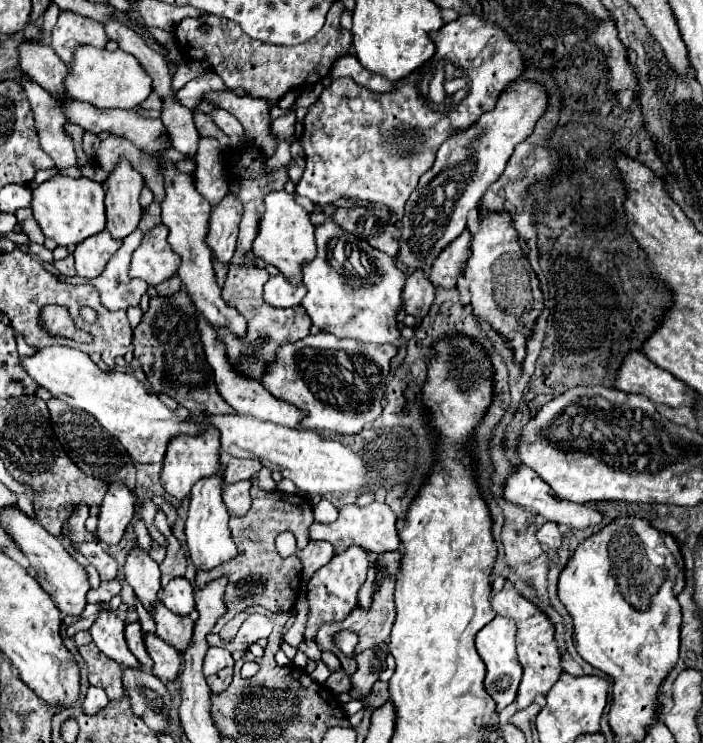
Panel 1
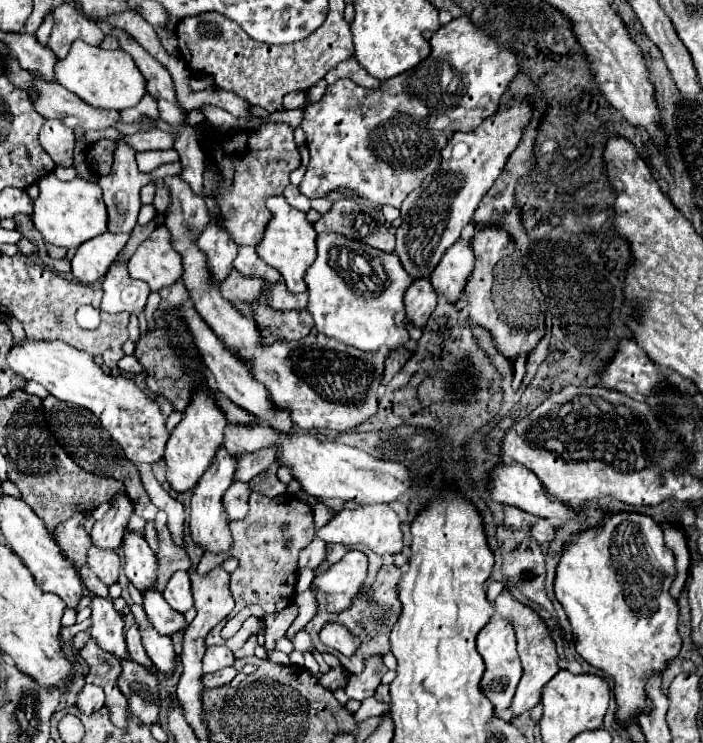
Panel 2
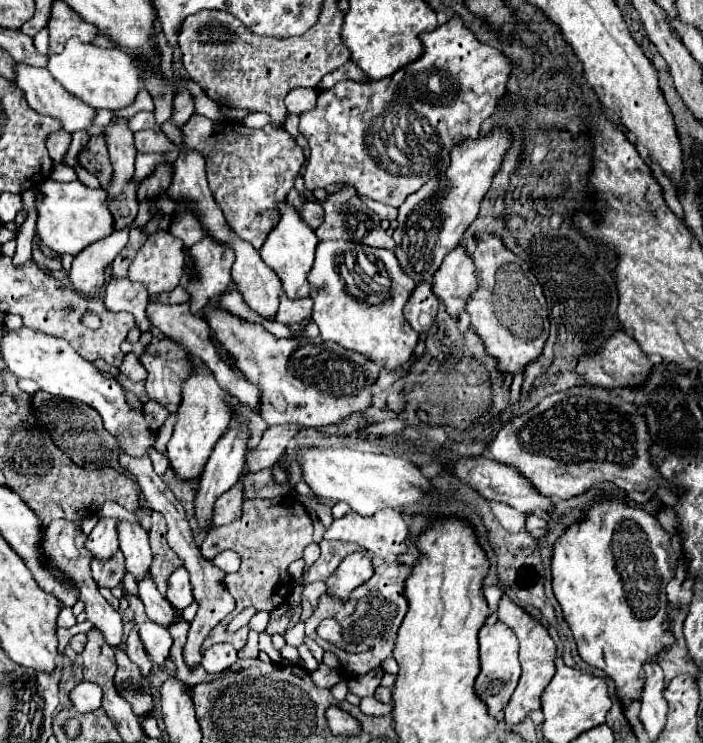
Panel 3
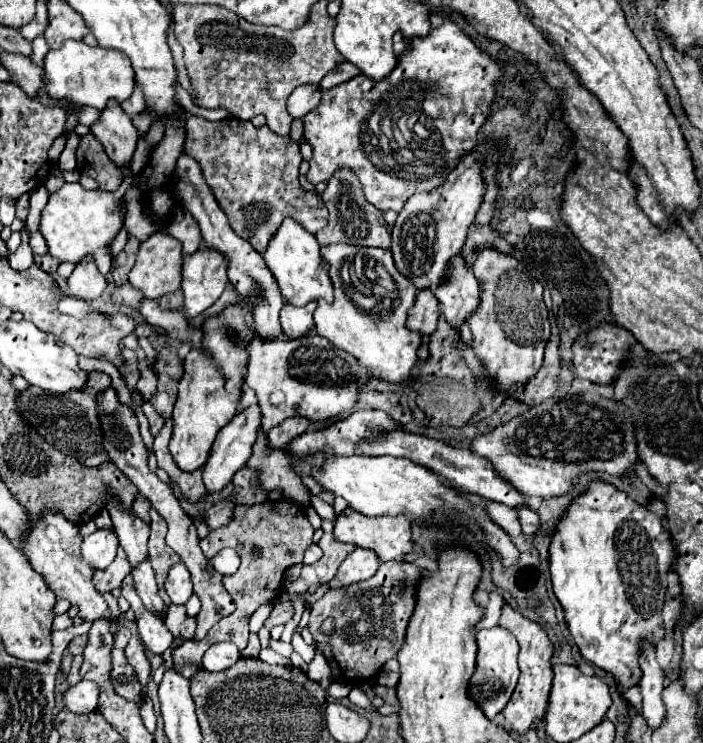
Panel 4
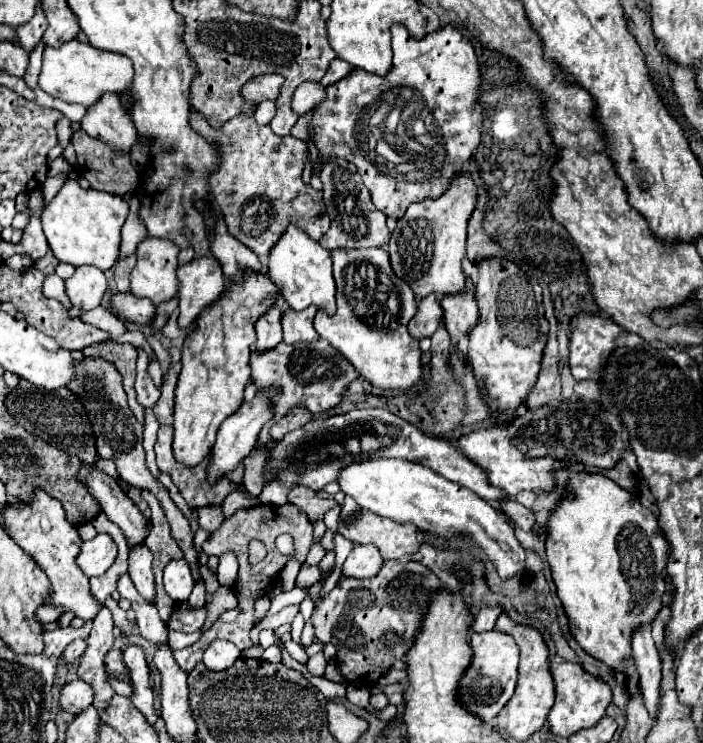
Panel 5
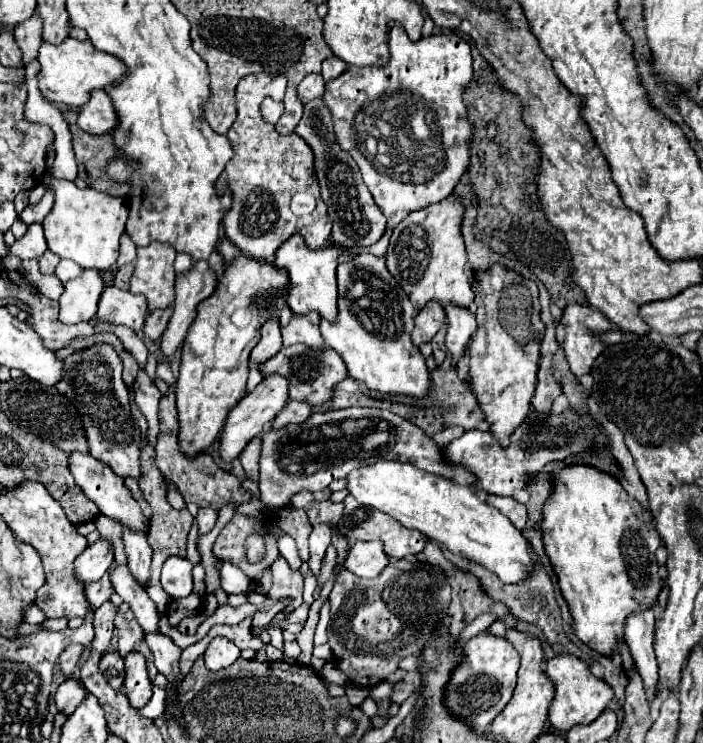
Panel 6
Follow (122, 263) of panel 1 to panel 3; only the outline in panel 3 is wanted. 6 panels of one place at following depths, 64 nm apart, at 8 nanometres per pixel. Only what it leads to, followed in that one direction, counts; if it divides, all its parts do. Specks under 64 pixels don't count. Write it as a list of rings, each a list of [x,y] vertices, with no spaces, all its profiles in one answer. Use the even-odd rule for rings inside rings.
[[[116,278],[106,284],[104,294],[104,306],[110,312],[130,312],[136,318],[136,324],[142,332],[150,332],[152,324],[146,318],[146,306],[148,306],[148,290],[142,288],[140,282],[130,282],[128,278]]]

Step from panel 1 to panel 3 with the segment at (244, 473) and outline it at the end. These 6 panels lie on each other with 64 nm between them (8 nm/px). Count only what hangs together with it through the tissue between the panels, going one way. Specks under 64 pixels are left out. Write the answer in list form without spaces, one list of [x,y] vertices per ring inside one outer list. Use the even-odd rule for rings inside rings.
[[[282,424],[282,426],[270,426],[256,450],[250,450],[246,454],[246,470],[244,472],[258,472],[264,468],[274,466],[274,462],[284,454],[288,442],[296,436],[298,426],[296,424]]]

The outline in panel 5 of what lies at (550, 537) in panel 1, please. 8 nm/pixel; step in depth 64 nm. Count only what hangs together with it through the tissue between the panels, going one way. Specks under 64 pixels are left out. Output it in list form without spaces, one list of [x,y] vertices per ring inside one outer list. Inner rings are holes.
[[[506,500],[506,502],[500,502],[500,506],[502,506],[502,510],[504,510],[504,514],[506,516],[510,516],[522,530],[532,530],[532,526],[534,526],[534,522],[536,522],[536,518],[534,518],[534,512],[532,510],[528,510],[528,508],[524,508],[522,504],[518,504],[518,502],[514,502],[514,500]]]

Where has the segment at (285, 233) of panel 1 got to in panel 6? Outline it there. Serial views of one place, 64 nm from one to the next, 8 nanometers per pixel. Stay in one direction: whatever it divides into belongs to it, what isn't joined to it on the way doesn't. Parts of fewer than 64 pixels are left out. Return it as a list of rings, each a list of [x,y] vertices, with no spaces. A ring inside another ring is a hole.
[[[292,234],[290,240],[286,240],[274,256],[274,266],[278,270],[286,270],[288,272],[288,306],[292,308],[294,314],[308,314],[312,310],[316,310],[322,318],[334,322],[338,308],[336,308],[336,298],[338,298],[338,290],[336,290],[336,266],[338,266],[338,248],[318,248],[318,250],[310,250],[304,242],[304,238],[300,234]]]

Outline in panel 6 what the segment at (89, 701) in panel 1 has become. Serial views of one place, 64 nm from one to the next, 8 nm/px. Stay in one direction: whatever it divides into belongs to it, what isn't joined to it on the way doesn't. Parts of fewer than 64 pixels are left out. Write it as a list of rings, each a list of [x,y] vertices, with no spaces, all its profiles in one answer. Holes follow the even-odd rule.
[[[70,678],[70,680],[62,682],[56,692],[56,708],[62,714],[70,716],[86,700],[86,694],[88,692],[86,692],[84,684],[80,684],[78,678]]]

